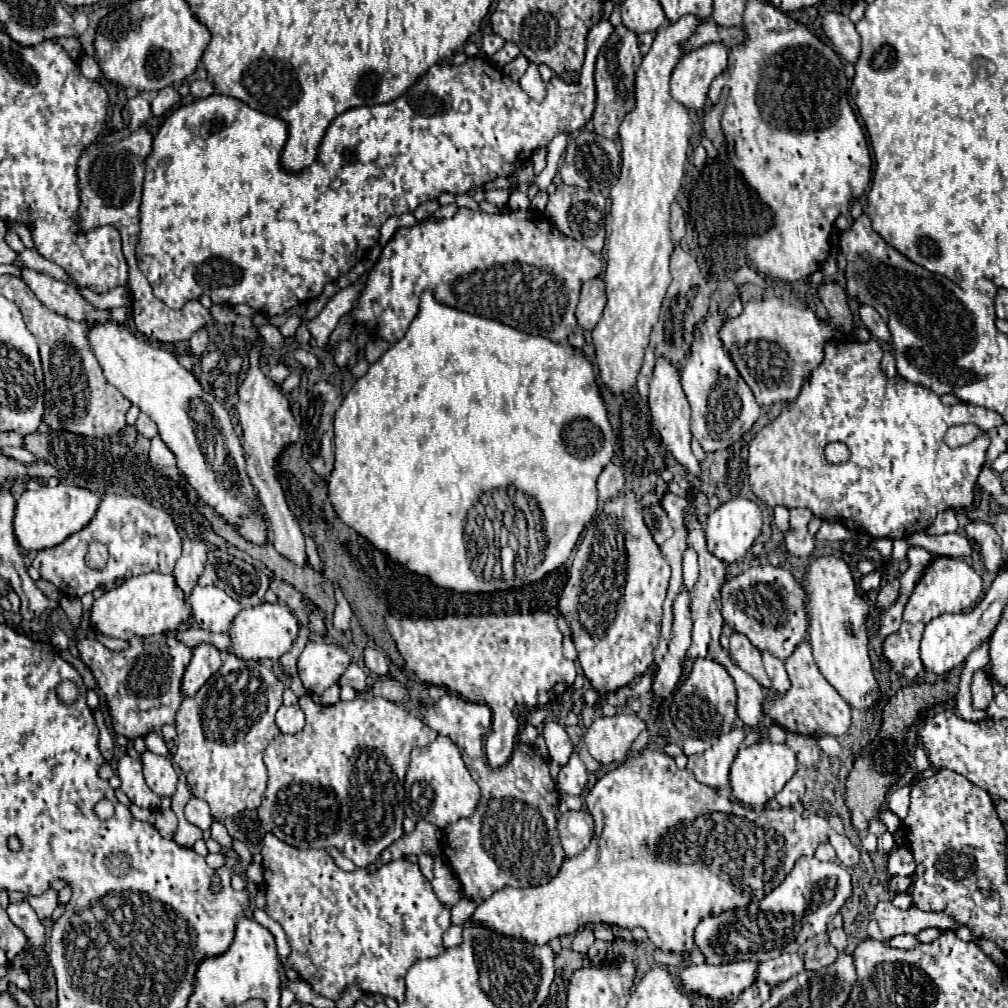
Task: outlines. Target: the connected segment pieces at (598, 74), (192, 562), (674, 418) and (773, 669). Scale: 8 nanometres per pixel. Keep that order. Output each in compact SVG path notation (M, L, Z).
M619 25L609 37L607 45L601 49L595 65L595 83L597 83L597 107L593 113L593 131L607 139L617 139L619 125L623 117L635 109L635 71L641 63L643 55L637 47L637 35L627 31L627 27Z
M185 541L183 543L183 557L177 561L173 577L177 587L183 595L195 587L197 577L203 573L203 563L207 561L207 547L203 541Z
M657 359L657 363L655 363L651 389L649 389L649 409L651 409L653 421L655 421L655 425L661 433L661 439L663 439L665 447L671 451L671 455L677 459L677 463L685 469L687 475L701 477L699 461L695 459L695 455L691 451L691 429L689 429L691 411L689 411L689 403L687 403L687 397L681 389L679 371L667 359Z
M765 651L765 653L763 653L763 663L765 663L765 671L767 671L767 675L769 675L769 679L771 679L773 687L775 687L775 691L777 691L777 693L787 693L789 687L791 687L791 683L789 683L787 671L785 671L785 667L783 667L783 661L775 659L771 653Z

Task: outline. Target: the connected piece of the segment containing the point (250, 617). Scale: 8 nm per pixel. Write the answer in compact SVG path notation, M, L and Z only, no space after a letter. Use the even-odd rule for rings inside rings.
M263 603L257 607L245 607L231 621L229 653L233 653L239 659L245 659L245 661L263 661L263 659L277 661L283 653L287 653L291 649L291 645L297 637L297 629L299 629L297 617L291 613L291 609L287 605Z

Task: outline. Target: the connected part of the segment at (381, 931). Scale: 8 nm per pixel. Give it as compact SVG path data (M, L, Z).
M267 833L265 839L263 839L263 877L265 877L265 899L267 899L267 905L265 905L265 911L267 915L277 921L285 935L287 935L287 941L291 945L291 953L287 957L287 963L291 969L297 971L297 975L311 985L311 989L323 997L329 997L333 1001L337 1001L341 997L341 993L349 987L349 985L357 985L363 993L367 995L383 995L383 997L393 997L397 1003L403 1003L405 1001L405 973L409 971L411 965L415 965L417 961L421 959L433 959L437 955L441 955L443 951L443 943L441 943L441 937L443 937L443 931L449 929L451 925L451 909L447 905L443 905L435 891L433 891L433 885L431 881L425 879L425 875L421 873L419 865L417 863L411 863L409 859L397 859L397 861L391 861L387 865L383 865L381 869L377 869L375 873L369 873L367 869L355 869L355 871L343 871L335 865L333 857L327 853L327 849L297 849L297 847L291 847L287 845L285 841L277 839L273 833Z

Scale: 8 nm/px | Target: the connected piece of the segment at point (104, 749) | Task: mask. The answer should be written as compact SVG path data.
M99 729L99 751L105 757L105 761L111 761L113 747L115 747L115 739L111 737L109 729Z

